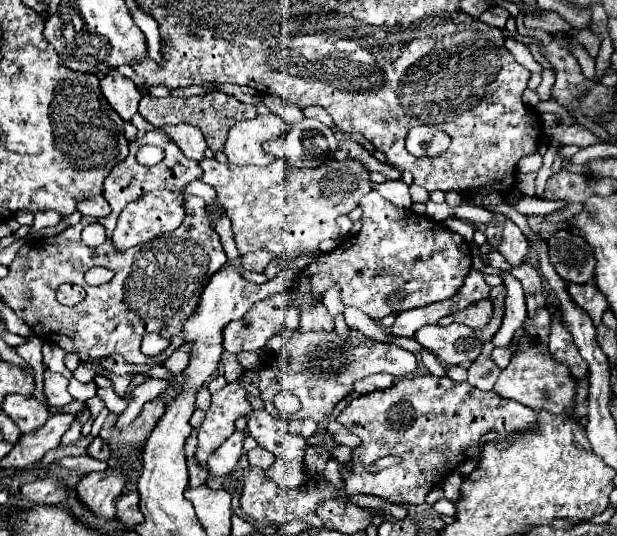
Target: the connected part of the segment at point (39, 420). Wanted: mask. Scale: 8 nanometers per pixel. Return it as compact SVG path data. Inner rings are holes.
M7 395L3 401L3 411L13 419L21 433L35 431L49 419L47 407L35 397L25 395Z

